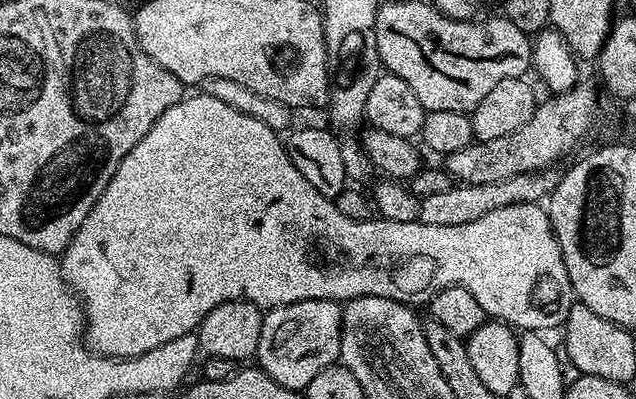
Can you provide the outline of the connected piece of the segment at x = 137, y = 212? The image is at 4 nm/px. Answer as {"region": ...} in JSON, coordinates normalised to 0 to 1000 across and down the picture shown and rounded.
{"region":[[[327,236],[292,238],[281,256],[275,256],[275,266],[263,273],[244,306],[244,316],[231,326],[231,336],[225,336],[220,356],[197,388],[193,406],[187,406],[187,426],[181,426],[175,456],[168,456],[168,476],[156,486],[149,516],[143,516],[143,536],[131,546],[131,566],[124,566],[108,614],[94,634],[93,659],[99,697],[115,724],[115,739],[126,749],[127,769],[134,774],[131,850],[135,865],[151,890],[186,892],[190,902],[231,887],[231,877],[244,877],[263,857],[275,857],[275,847],[308,835],[319,797],[325,797],[325,787],[338,777],[338,767],[365,752],[392,752],[412,777],[443,772],[478,752],[541,757],[572,742],[615,747],[649,767],[654,764],[654,752],[679,752],[682,737],[695,732],[698,722],[723,717],[747,737],[747,757],[759,767],[764,794],[785,802],[808,825],[833,832],[851,832],[858,827],[857,822],[881,825],[904,759],[898,697],[885,657],[882,619],[874,586],[869,584],[862,529],[849,509],[791,516],[728,566],[678,566],[662,559],[660,549],[646,556],[615,556],[604,546],[553,551],[541,536],[533,536],[528,509],[519,494],[502,486],[502,476],[495,476],[495,466],[489,466],[489,456],[483,456],[483,446],[476,446],[476,436],[464,426],[464,406],[458,406],[437,333],[414,316],[407,296],[395,296],[395,286],[382,286],[369,276],[369,266],[357,266],[357,256],[344,256],[344,246]]]}

